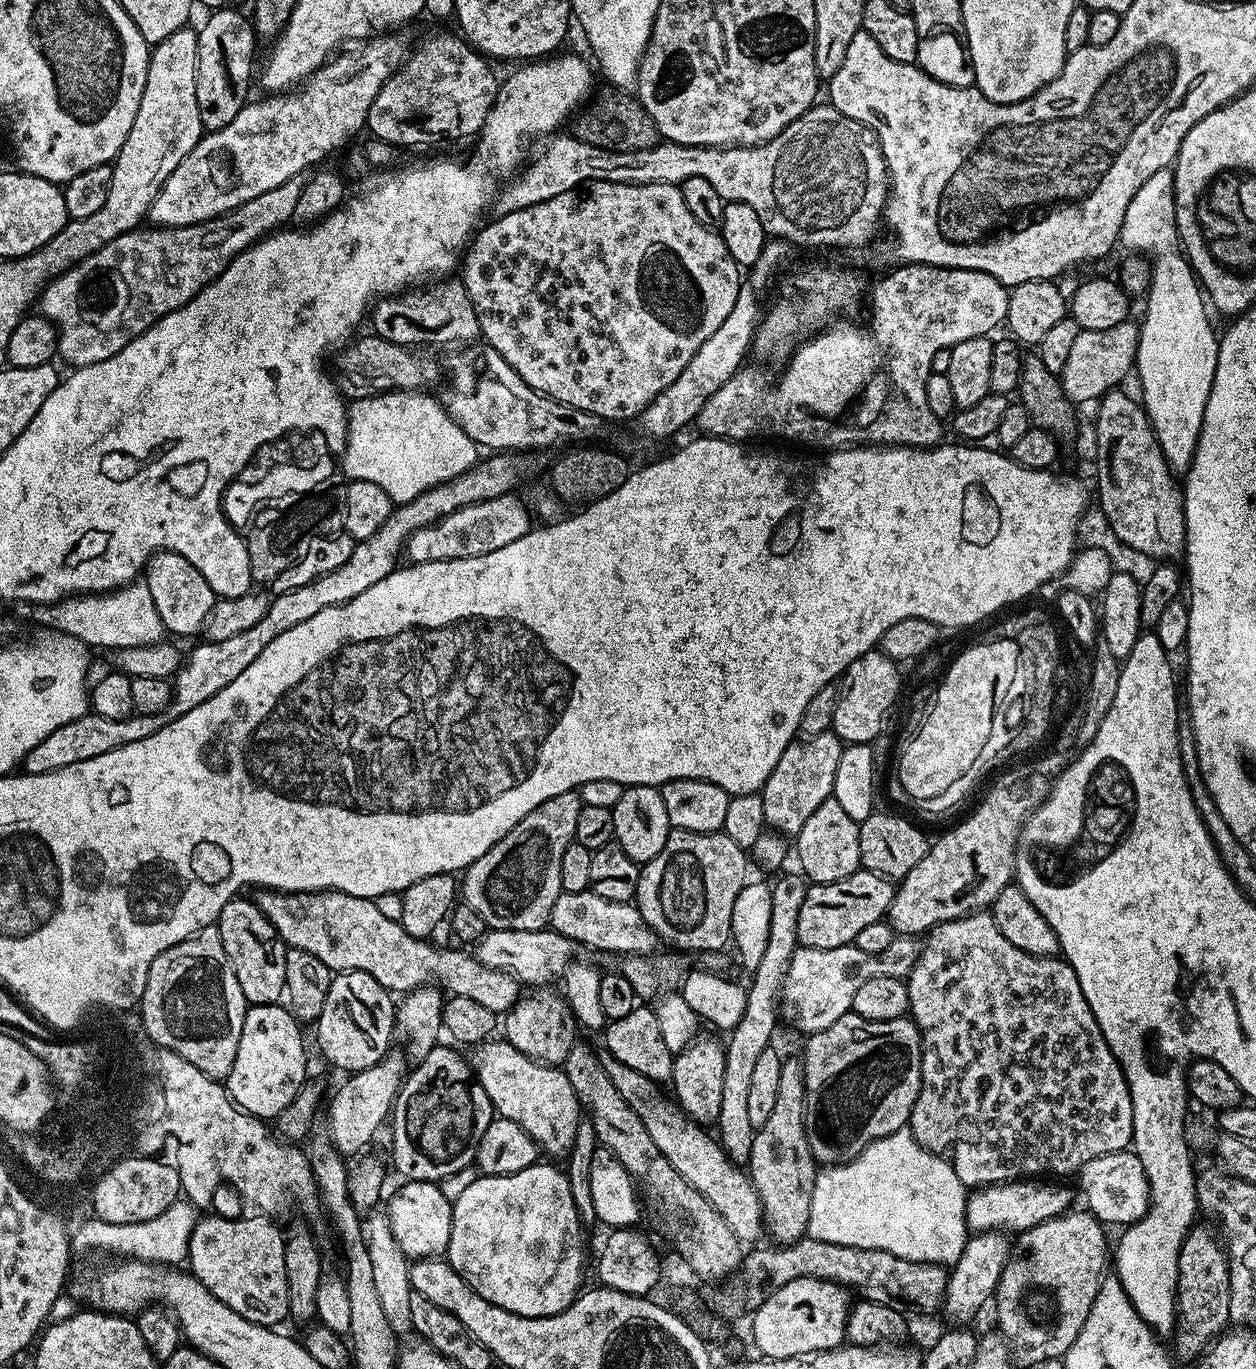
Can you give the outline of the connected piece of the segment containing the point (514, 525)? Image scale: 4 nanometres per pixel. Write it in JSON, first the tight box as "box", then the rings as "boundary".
{"box":[406,494,534,564],"boundary":[[[509,494],[454,510],[454,514],[444,516],[409,538],[406,545],[407,559],[413,564],[425,564],[454,558],[474,558],[478,554],[490,554],[490,550],[499,550],[509,542],[522,538],[522,534],[532,531],[534,516],[529,505],[525,501],[524,504],[516,494]]]}

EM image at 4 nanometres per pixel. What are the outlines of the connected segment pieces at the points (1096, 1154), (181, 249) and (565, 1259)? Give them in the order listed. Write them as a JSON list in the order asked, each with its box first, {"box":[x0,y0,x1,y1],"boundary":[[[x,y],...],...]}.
[{"box":[906,910,1134,1190],"boundary":[[[981,910],[973,912],[971,916],[963,916],[957,920],[942,922],[938,926],[934,926],[931,932],[923,937],[920,956],[914,962],[912,969],[908,971],[906,983],[908,986],[908,1011],[910,1013],[910,1019],[918,1026],[922,1041],[922,1086],[920,1087],[920,1093],[918,1094],[918,1102],[914,1102],[910,1127],[914,1134],[914,1138],[920,1145],[926,1150],[930,1150],[935,1156],[940,1156],[943,1160],[947,1160],[949,1166],[954,1170],[954,1174],[958,1174],[960,1181],[969,1189],[975,1190],[989,1184],[1006,1184],[1014,1180],[1022,1180],[1025,1178],[1040,1178],[1045,1175],[1043,1172],[1057,1172],[1057,1174],[1060,1175],[1057,1177],[1064,1178],[1064,1175],[1066,1175],[1067,1172],[1072,1172],[1072,1174],[1079,1173],[1080,1169],[1086,1166],[1086,1162],[1090,1162],[1094,1158],[1102,1158],[1102,1154],[1122,1152],[1131,1145],[1132,1127],[1134,1126],[1134,1110],[1132,1109],[1130,1090],[1128,1089],[1128,1084],[1124,1080],[1124,1072],[1121,1070],[1119,1062],[1114,1058],[1114,1054],[1110,1050],[1110,1046],[1106,1042],[1106,1038],[1102,1034],[1102,1030],[1098,1026],[1098,1022],[1094,1018],[1094,1014],[1090,1010],[1090,1006],[1082,994],[1082,986],[1078,982],[1078,978],[1074,974],[1074,970],[1071,966],[1069,966],[1067,960],[1055,956],[1035,956],[1026,950],[1018,950],[1018,946],[1014,946],[1010,942],[1006,942],[1006,938],[1002,938],[1002,930],[998,930],[998,926],[992,921],[991,915],[989,915],[987,911]]]},{"box":[38,178,304,369],"boundary":[[[297,178],[282,182],[282,186],[274,186],[274,190],[266,190],[266,194],[258,194],[258,198],[250,198],[240,208],[214,220],[203,220],[201,224],[191,224],[181,228],[162,228],[159,226],[141,226],[135,232],[127,232],[114,242],[102,246],[98,254],[86,258],[82,263],[49,280],[44,285],[38,297],[38,312],[46,320],[56,325],[58,333],[56,350],[59,359],[72,364],[73,369],[85,368],[94,362],[102,362],[122,346],[134,342],[150,326],[154,326],[166,314],[186,306],[204,287],[230,262],[239,252],[245,252],[265,236],[273,235],[277,230],[285,227],[294,214],[294,206],[298,202],[298,194],[302,194],[304,180]]]},{"box":[446,1162,584,1316],"boundary":[[[537,1162],[531,1164],[526,1170],[518,1170],[518,1174],[506,1174],[505,1176],[485,1176],[480,1174],[476,1182],[471,1183],[469,1187],[458,1199],[452,1202],[452,1225],[450,1226],[450,1242],[446,1258],[458,1274],[470,1285],[486,1302],[494,1302],[494,1306],[502,1306],[502,1310],[510,1310],[519,1316],[553,1316],[562,1310],[566,1310],[572,1305],[581,1291],[580,1275],[584,1272],[584,1236],[580,1233],[582,1223],[578,1210],[575,1209],[574,1197],[571,1193],[571,1184],[567,1175],[560,1172],[552,1164],[543,1164]]]}]

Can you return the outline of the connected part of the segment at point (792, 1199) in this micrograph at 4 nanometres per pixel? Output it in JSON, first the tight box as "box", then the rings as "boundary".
{"box":[746,1055,818,1245],"boundary":[[[799,1055],[782,1059],[782,1074],[778,1085],[778,1099],[766,1126],[756,1130],[754,1146],[750,1150],[750,1158],[746,1171],[752,1178],[752,1184],[758,1190],[760,1201],[764,1207],[764,1226],[767,1235],[773,1236],[777,1245],[792,1244],[806,1235],[810,1222],[810,1198],[814,1194],[814,1182],[818,1165],[810,1154],[810,1142],[806,1142],[806,1126],[804,1125],[804,1062]]]}

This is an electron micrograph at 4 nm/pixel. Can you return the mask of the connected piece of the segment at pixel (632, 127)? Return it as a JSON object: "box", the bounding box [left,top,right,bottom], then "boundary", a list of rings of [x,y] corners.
{"box":[570,90,661,152],"boundary":[[[619,90],[607,91],[597,91],[591,103],[575,115],[571,121],[572,128],[570,124],[571,135],[596,148],[611,152],[642,150],[661,143],[660,125],[654,122],[654,118],[650,118],[647,107],[635,95]]]}

